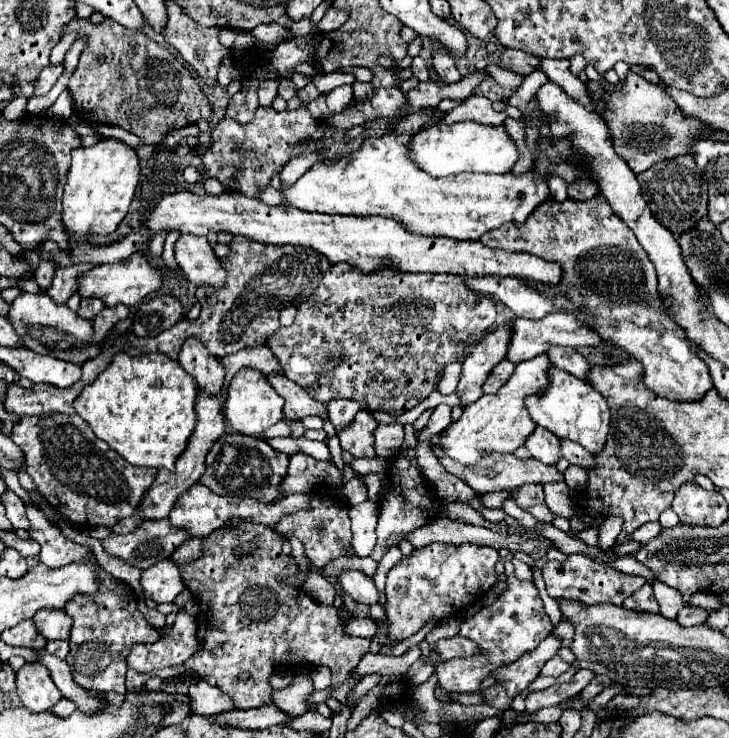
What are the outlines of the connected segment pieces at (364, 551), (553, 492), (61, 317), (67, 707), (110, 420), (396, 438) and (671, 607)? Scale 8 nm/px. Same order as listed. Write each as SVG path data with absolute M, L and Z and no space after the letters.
M365 500L349 510L351 532L353 532L353 552L357 556L369 556L375 546L375 526L377 526L379 508L371 500Z
M553 482L543 486L545 492L545 504L551 512L571 518L575 514L575 494L565 482Z
M23 292L21 296L17 296L9 308L9 322L17 336L23 340L23 344L37 354L51 354L53 358L75 364L83 364L99 354L99 346L91 344L93 334L91 320L83 320L79 314L71 312L65 304L57 306L55 302L51 302L47 294Z
M61 698L53 708L51 708L51 714L57 714L59 718L69 718L69 714L73 714L75 706L73 702L69 702L67 698Z
M117 352L107 370L103 370L97 376L97 380L85 386L85 390L75 398L73 408L91 426L95 436L107 442L109 448L113 448L129 464L157 470L159 468L173 470L175 460L185 450L185 444L195 428L195 408L193 408L195 396L197 396L195 378L187 374L177 360L171 360L161 352L149 352L137 356Z
M379 424L375 428L375 434L373 434L375 442L373 442L373 448L375 448L375 454L377 456L395 456L399 452L399 446L403 442L403 426L401 424Z
M659 580L653 582L653 588L655 588L655 598L659 602L659 608L661 608L661 616L665 616L669 620L675 620L679 610L683 608L683 596L681 596L681 592L673 590L671 586L665 586Z

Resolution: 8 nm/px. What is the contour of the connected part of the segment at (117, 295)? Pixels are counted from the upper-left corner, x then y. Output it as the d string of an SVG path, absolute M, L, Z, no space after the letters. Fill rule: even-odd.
M143 252L133 254L133 258L119 262L119 264L101 264L93 270L77 276L77 294L81 298L101 298L105 306L133 306L139 304L147 294L155 292L161 284L159 270L149 262L149 258Z

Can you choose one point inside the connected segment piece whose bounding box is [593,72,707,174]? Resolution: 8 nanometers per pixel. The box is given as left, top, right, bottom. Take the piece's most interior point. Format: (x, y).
(647, 127)

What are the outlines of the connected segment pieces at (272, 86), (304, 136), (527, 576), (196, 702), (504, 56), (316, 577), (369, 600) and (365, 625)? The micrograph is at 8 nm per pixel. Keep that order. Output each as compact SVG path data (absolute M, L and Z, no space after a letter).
M263 80L261 82L261 86L257 90L261 106L271 106L273 104L273 98L277 96L277 86L279 86L277 80Z
M301 106L293 112L289 110L275 112L273 108L259 108L253 122L245 126L241 126L239 122L233 122L231 118L223 118L215 126L211 134L211 146L203 156L203 174L219 178L223 186L227 186L227 190L235 190L255 198L259 190L263 190L269 184L271 176L277 174L289 158L309 150L321 150L321 148L327 148L323 158L337 158L341 154L347 154L349 150L357 150L357 146L361 146L363 138L367 136L385 136L397 124L397 120L399 118L393 118L393 122L367 122L365 124L367 130L363 136L359 136L357 140L345 142L343 140L345 132L337 132L333 128L327 128L319 120L315 120L309 114L307 106Z
M514 558L512 563L515 567L515 575L519 580L527 580L534 582L532 572L527 568L527 564L521 562L520 560Z
M195 680L189 686L189 704L191 712L195 714L219 714L233 708L233 702L227 694L223 694L219 688L209 686L205 680Z
M503 50L499 54L499 66L509 70L509 72L515 72L515 74L531 74L535 68L537 68L537 60L535 56L531 54L525 54L521 50Z
M311 571L305 583L303 590L317 602L332 605L336 596L336 591L325 577Z
M347 570L339 576L341 584L343 584L343 590L359 604L365 604L365 606L373 606L373 604L379 604L379 590L373 582L373 578L365 576L363 572L355 572L355 570Z
M351 618L347 624L347 632L359 638L373 638L377 630L377 622L373 618Z

